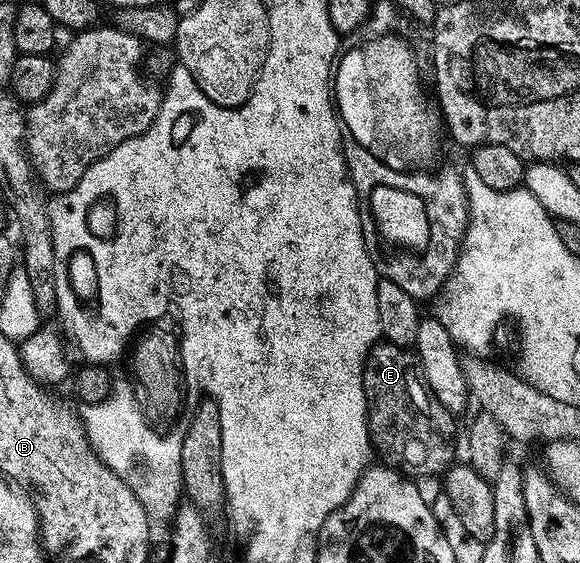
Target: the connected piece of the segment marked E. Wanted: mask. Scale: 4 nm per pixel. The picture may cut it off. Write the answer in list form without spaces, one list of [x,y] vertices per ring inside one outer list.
[[[381,341],[368,352],[368,360],[364,363],[364,392],[366,393],[366,401],[368,402],[368,437],[372,440],[372,446],[377,456],[381,455],[383,462],[389,467],[396,468],[397,471],[409,476],[417,477],[416,475],[436,475],[447,472],[448,468],[453,466],[452,447],[446,440],[440,436],[440,431],[436,428],[436,423],[432,420],[432,407],[434,408],[434,400],[429,392],[427,383],[422,378],[420,370],[420,357],[415,350],[409,349],[407,346]]]

